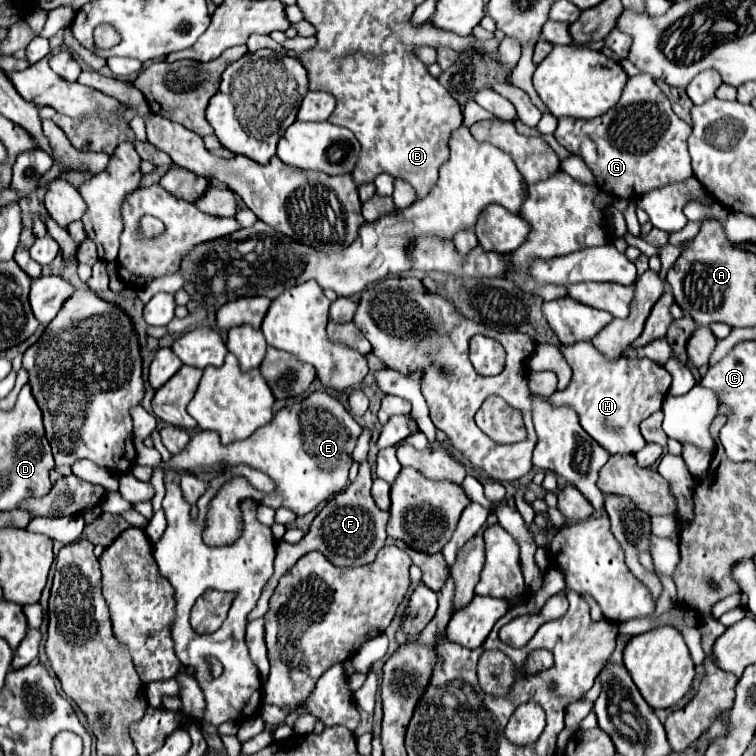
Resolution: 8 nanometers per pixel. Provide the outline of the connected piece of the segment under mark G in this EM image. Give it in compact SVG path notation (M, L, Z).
M650 75L630 77L618 105L602 117L590 121L574 121L570 117L558 119L554 137L562 147L578 149L578 155L594 173L600 191L612 197L636 199L642 197L642 193L692 177L686 147L690 125L676 117L670 109L670 101Z

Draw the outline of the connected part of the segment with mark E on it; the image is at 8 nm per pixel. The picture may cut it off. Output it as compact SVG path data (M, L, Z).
M316 391L316 393L310 393L306 399L296 401L296 403L280 409L268 425L264 425L262 429L256 429L246 441L236 441L236 443L230 443L230 445L222 445L218 433L198 431L188 441L186 449L180 455L172 457L170 467L194 471L198 467L212 467L216 463L222 463L226 469L244 463L252 469L264 471L276 483L276 491L272 495L264 495L262 501L260 501L262 505L268 505L268 507L274 507L274 509L288 507L296 515L304 515L304 513L312 511L314 507L318 507L320 503L328 501L332 495L340 493L348 485L348 471L352 467L352 451L356 447L358 437L360 437L360 425L350 417L346 407L338 399L334 399L332 395L328 395L324 391Z

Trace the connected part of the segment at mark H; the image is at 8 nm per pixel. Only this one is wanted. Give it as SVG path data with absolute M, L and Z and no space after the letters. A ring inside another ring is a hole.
M586 341L576 345L560 345L558 349L566 357L574 375L566 391L544 397L544 401L550 405L562 403L572 407L580 415L580 425L586 433L610 455L638 453L646 445L638 425L662 407L662 401L670 389L670 373L650 359L620 357L618 361L608 363L594 349L594 345Z

